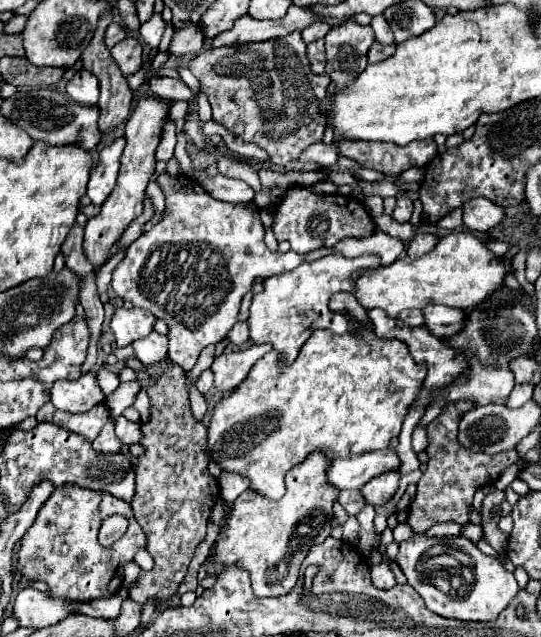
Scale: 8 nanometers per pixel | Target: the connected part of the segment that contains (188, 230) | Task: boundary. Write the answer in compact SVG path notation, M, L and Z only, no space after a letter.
M162 172L156 178L156 182L162 188L164 198L166 198L166 208L162 212L164 218L150 232L142 234L138 240L134 240L128 246L124 260L116 266L116 270L112 274L112 290L122 300L128 300L138 308L150 310L156 318L166 320L168 340L170 340L168 356L172 358L172 362L180 364L184 370L192 370L200 352L208 344L220 342L220 338L224 338L226 332L236 324L240 300L252 288L254 278L284 274L284 272L290 272L292 268L300 266L302 262L312 262L312 260L318 260L318 258L322 258L326 254L334 254L334 252L338 252L346 258L358 258L358 256L372 254L372 256L378 256L382 260L382 264L394 262L404 252L404 242L382 230L376 230L372 236L368 236L364 240L344 238L342 242L338 242L332 248L318 248L318 250L306 252L306 254L298 254L292 250L286 254L272 252L264 244L262 222L260 222L260 216L252 202L250 204L228 204L228 202L214 200L204 188L200 188L200 184L194 178L188 178L182 174L170 176L168 172Z

